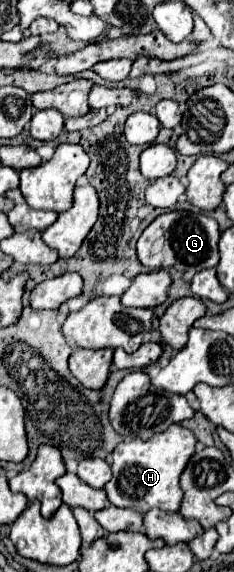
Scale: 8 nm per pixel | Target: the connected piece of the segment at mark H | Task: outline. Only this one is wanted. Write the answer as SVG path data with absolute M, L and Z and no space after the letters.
M175 423L169 429L155 433L151 439L125 439L113 451L113 477L105 485L107 497L115 507L131 507L139 513L147 513L157 507L163 511L177 511L183 491L179 487L179 473L183 465L187 465L189 457L195 453L195 435Z

